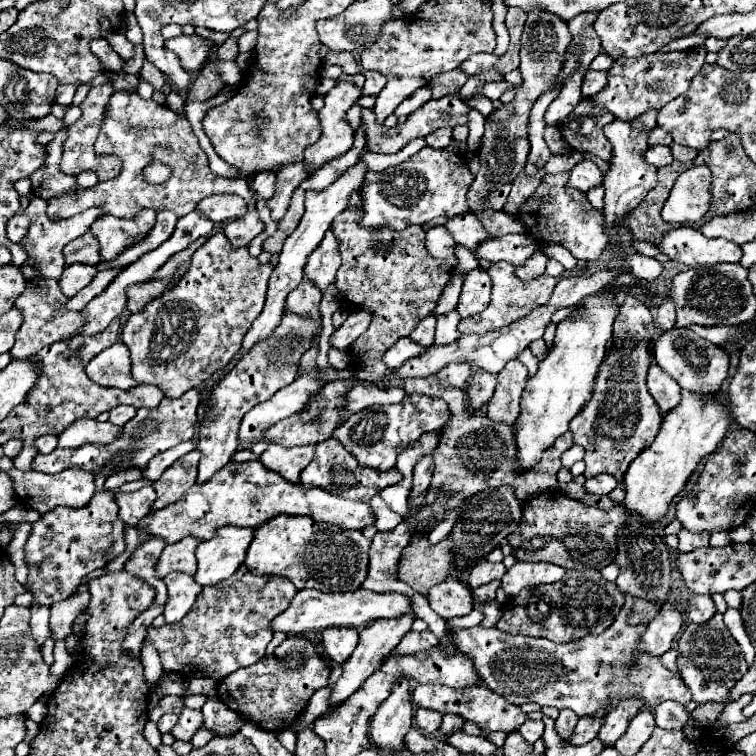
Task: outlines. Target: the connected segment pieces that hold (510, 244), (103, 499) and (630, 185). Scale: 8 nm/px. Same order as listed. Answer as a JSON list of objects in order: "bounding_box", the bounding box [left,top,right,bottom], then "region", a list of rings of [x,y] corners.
[{"bounding_box":[474,235,540,267],"region":[[[504,235],[498,239],[486,239],[484,243],[480,243],[474,249],[474,255],[478,259],[486,259],[486,261],[508,261],[514,263],[516,267],[522,265],[540,245],[532,239],[528,239],[528,235]]]},{"bounding_box":[24,491,126,607],"region":[[[110,491],[96,493],[86,507],[56,507],[44,513],[36,523],[32,523],[24,547],[24,559],[30,567],[26,585],[34,593],[32,603],[50,607],[56,601],[68,599],[84,575],[104,567],[122,551],[126,551],[124,523],[118,519],[118,507]]]},{"bounding_box":[602,109,658,241],"region":[[[650,109],[642,115],[638,115],[634,121],[614,119],[612,123],[604,125],[604,135],[608,137],[608,141],[612,145],[612,159],[610,159],[610,171],[604,177],[606,195],[604,195],[602,213],[606,217],[606,231],[612,237],[612,241],[616,239],[614,223],[622,215],[630,213],[646,197],[646,193],[656,187],[656,167],[652,167],[650,163],[644,163],[644,157],[642,157],[644,147],[648,147],[648,135],[658,125],[656,117],[658,117],[658,109]]]}]

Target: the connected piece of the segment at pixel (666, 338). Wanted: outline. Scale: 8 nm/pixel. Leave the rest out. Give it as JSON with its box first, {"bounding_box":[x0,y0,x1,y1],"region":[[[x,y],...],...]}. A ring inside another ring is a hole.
{"bounding_box":[654,329,728,393],"region":[[[690,329],[664,331],[654,343],[654,361],[682,389],[688,389],[694,393],[718,393],[722,381],[728,377],[728,355],[724,353],[724,349],[698,337]]]}

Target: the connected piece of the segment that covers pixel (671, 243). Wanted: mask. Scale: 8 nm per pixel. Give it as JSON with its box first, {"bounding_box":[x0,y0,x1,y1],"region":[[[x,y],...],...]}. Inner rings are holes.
{"bounding_box":[658,227,742,267],"region":[[[680,227],[668,231],[668,235],[664,235],[658,247],[672,261],[684,263],[688,267],[738,263],[742,257],[740,245],[726,239],[708,239],[692,227]]]}

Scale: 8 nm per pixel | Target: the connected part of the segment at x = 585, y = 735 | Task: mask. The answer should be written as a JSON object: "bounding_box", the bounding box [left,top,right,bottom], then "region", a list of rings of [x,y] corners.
{"bounding_box":[570,715,604,745],"region":[[[584,715],[584,717],[580,717],[570,743],[572,745],[584,745],[584,743],[592,741],[598,735],[602,723],[604,723],[604,717],[596,717],[596,715]]]}

